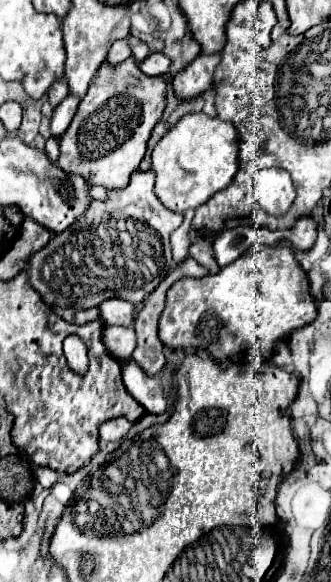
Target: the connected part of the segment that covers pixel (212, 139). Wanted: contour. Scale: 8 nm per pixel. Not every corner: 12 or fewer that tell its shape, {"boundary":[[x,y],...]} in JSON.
{"boundary":[[184,115],[152,151],[158,199],[206,203],[238,171],[238,131]]}

